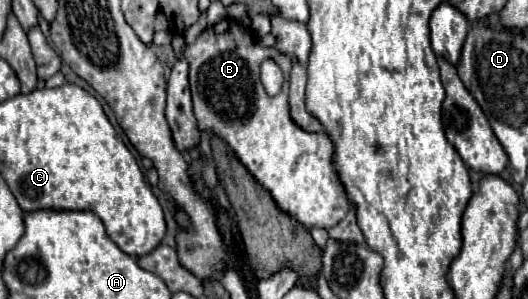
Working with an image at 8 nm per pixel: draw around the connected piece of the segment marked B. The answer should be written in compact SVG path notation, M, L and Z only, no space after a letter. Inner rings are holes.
M230 18L208 26L194 44L186 46L184 56L190 64L190 90L198 126L202 130L220 134L232 146L240 162L244 162L252 176L272 194L280 210L294 216L306 228L336 226L346 216L350 202L346 200L346 190L334 168L334 142L326 132L306 132L292 120L288 104L288 74L292 68L290 56L278 52L276 48L260 46L258 38L250 30L244 30L242 24ZM264 58L272 58L282 68L282 74L286 78L282 90L276 96L268 96L260 82L260 62Z

